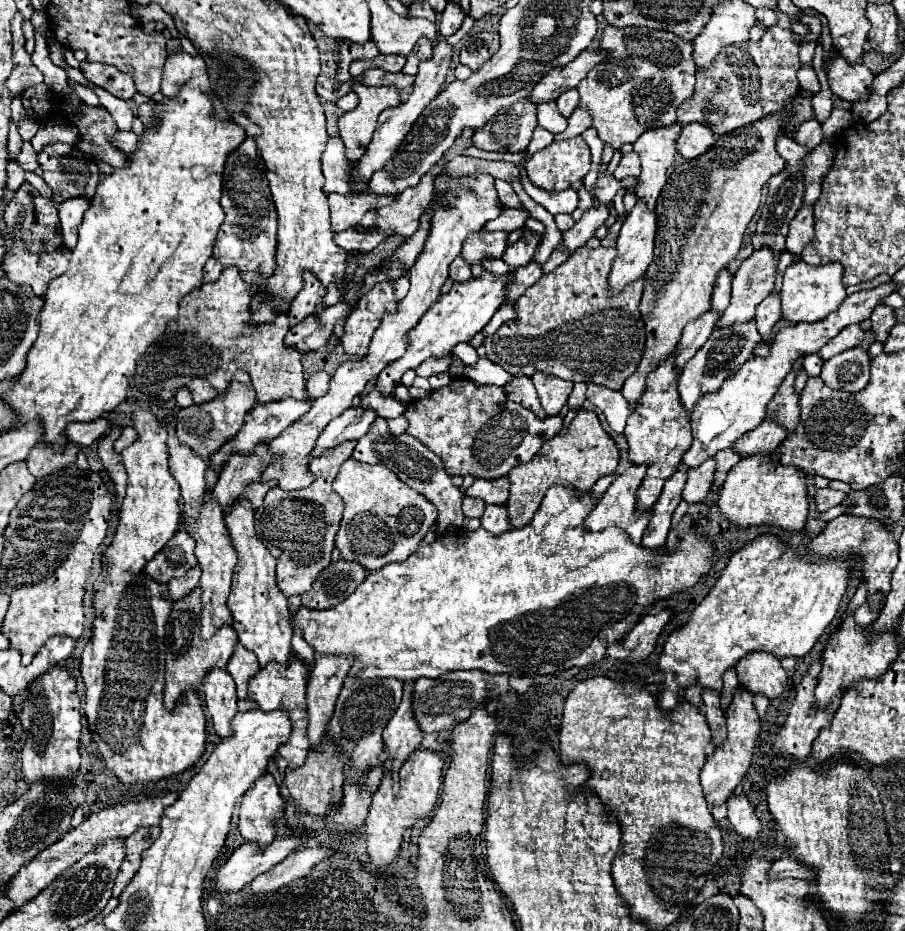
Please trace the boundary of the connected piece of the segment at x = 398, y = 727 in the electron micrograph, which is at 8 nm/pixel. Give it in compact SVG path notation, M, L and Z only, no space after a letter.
M412 681L404 683L404 697L402 703L398 705L394 717L384 729L384 747L388 761L382 765L384 771L392 775L396 781L396 775L402 767L402 763L420 747L422 743L422 731L418 723L414 721L412 707L410 707L410 697L412 697Z

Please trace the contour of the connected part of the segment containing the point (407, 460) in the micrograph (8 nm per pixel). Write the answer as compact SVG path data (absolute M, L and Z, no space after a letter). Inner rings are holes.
M376 417L376 421L372 423L370 431L358 439L356 447L354 447L354 457L362 463L382 463L386 467L390 467L392 471L396 471L396 475L410 485L412 489L416 489L418 493L422 493L430 503L436 505L438 509L438 523L434 527L437 535L447 535L458 533L464 523L464 515L462 512L462 491L456 489L452 485L450 475L444 471L442 461L438 459L436 453L432 453L430 449L426 449L418 439L410 437L408 433L402 433L400 437L394 437L388 433L388 425L386 419ZM418 457L418 459L416 459Z

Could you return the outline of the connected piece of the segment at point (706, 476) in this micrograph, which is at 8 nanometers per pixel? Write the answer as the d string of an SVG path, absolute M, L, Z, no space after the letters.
M714 459L704 461L696 469L688 469L688 479L686 479L686 485L684 485L684 491L682 491L682 499L686 503L700 503L700 501L706 499L710 485L712 485L714 469L716 469Z

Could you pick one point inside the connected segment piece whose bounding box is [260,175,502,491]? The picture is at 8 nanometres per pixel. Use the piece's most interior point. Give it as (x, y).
(477, 202)

